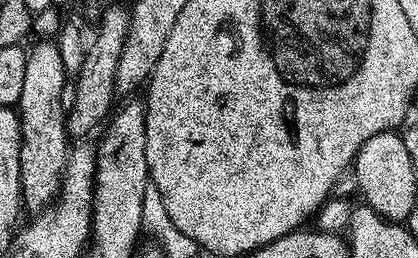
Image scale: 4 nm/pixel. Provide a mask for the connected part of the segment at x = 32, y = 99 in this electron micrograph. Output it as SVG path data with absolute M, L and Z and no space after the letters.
M40 39L34 47L31 46L25 62L25 82L21 89L21 98L17 105L19 125L21 126L21 142L19 143L19 191L21 204L31 214L38 214L59 194L59 184L63 181L63 171L69 155L69 135L65 113L61 108L61 90L65 89L69 75L61 60L58 46L50 39Z

